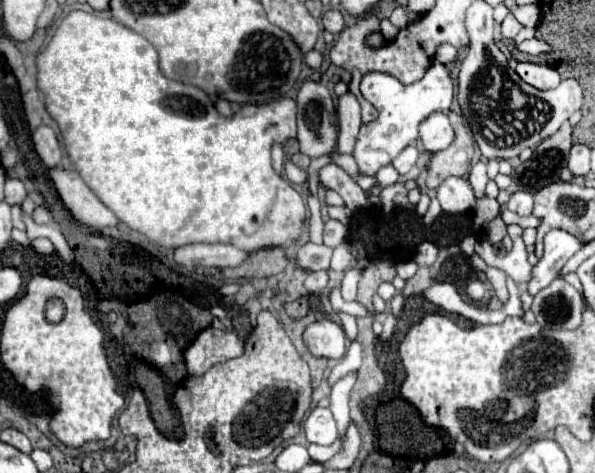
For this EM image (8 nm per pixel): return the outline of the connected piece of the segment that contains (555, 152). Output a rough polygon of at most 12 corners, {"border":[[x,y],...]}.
{"border":[[571,124],[545,138],[507,192],[535,194],[559,182],[571,150]]}

